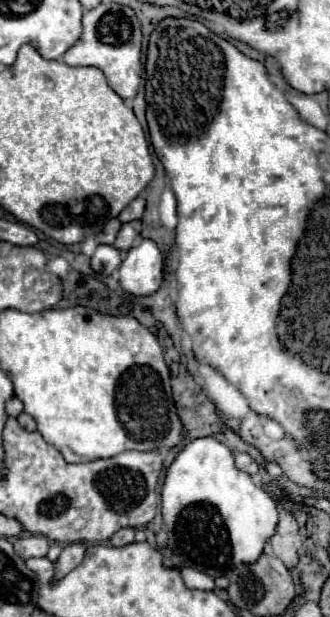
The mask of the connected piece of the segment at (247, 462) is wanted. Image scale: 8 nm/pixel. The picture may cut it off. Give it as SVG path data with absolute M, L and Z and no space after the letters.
M241 452L241 454L235 454L235 462L237 462L237 468L239 470L243 470L243 472L247 472L247 474L257 474L259 472L259 466L257 466L257 462L247 454L247 452Z

